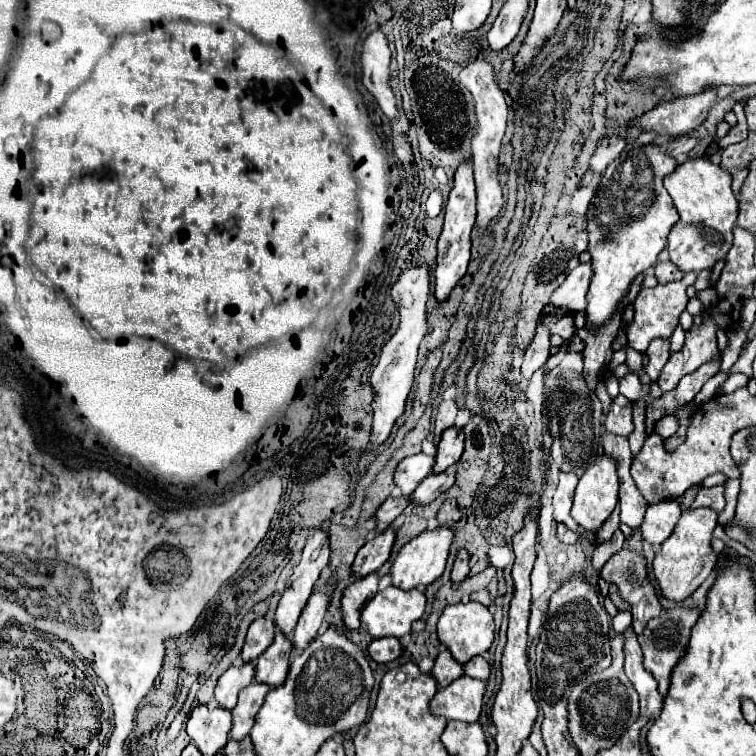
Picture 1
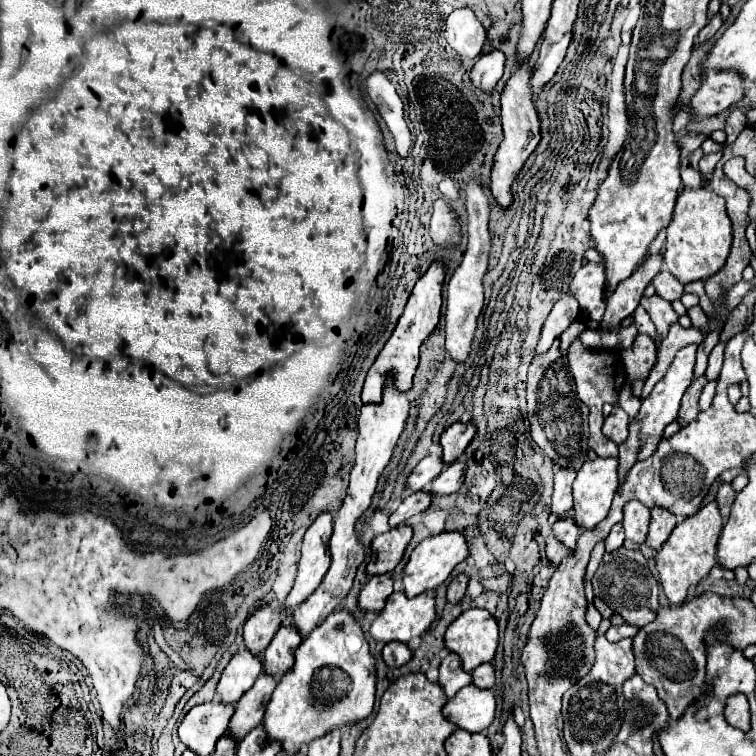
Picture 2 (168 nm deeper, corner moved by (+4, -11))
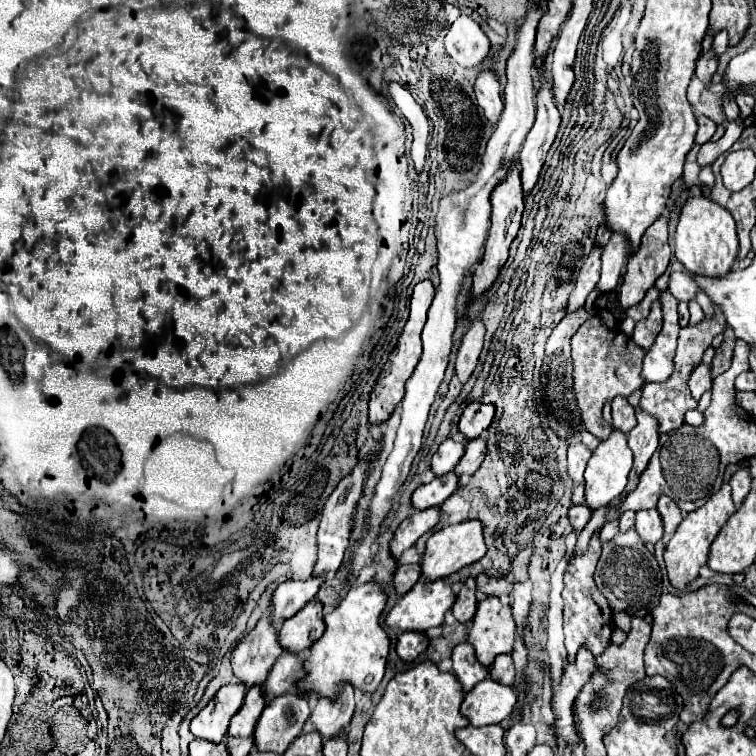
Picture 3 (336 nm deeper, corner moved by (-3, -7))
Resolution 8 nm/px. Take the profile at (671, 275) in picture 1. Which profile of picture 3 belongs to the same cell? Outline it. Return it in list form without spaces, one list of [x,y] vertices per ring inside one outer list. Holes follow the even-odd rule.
[[[673,271],[669,279],[669,293],[679,301],[691,301],[697,293],[697,283],[685,271]]]

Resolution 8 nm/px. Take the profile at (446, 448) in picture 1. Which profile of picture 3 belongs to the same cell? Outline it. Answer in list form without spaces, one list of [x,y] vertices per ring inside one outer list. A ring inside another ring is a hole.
[[[469,403],[461,415],[459,431],[465,435],[467,441],[477,439],[489,425],[495,415],[495,407],[491,403]]]

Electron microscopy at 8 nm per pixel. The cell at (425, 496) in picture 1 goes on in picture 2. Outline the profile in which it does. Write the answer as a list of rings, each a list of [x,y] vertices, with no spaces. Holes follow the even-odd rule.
[[[454,461],[450,463],[432,483],[430,483],[430,491],[434,495],[450,495],[456,493],[462,487],[464,481],[464,463],[462,461]]]

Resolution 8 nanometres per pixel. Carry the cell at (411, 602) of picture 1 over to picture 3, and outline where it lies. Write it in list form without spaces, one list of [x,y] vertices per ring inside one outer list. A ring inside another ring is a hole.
[[[419,579],[415,587],[405,593],[395,607],[387,613],[385,623],[397,633],[403,631],[427,631],[443,623],[445,611],[455,603],[455,593],[447,583]]]

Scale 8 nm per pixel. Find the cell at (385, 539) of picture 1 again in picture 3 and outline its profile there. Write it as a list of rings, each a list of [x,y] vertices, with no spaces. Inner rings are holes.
[[[431,507],[425,511],[415,511],[411,517],[407,517],[395,531],[393,539],[391,539],[391,555],[395,561],[401,559],[403,551],[411,549],[415,545],[415,541],[431,531],[439,521],[439,509]]]

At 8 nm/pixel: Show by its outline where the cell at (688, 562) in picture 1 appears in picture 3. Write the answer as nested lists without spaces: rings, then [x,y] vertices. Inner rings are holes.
[[[723,485],[715,495],[709,497],[709,501],[699,507],[697,511],[687,513],[687,517],[679,523],[675,535],[671,537],[671,541],[665,547],[665,565],[667,565],[667,575],[669,581],[675,589],[685,589],[693,579],[699,577],[699,569],[703,565],[707,565],[707,557],[709,557],[709,547],[713,543],[713,539],[717,537],[717,533],[721,531],[721,527],[727,523],[727,519],[735,513],[735,505],[731,501],[731,487]]]

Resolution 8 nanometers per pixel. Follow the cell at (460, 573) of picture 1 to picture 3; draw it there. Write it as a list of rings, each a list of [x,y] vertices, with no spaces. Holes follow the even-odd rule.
[[[469,577],[469,579],[463,583],[463,587],[461,587],[459,595],[457,595],[457,601],[455,601],[455,605],[453,605],[453,615],[455,615],[457,621],[467,623],[467,621],[471,621],[471,617],[475,615],[475,609],[477,609],[475,579]]]

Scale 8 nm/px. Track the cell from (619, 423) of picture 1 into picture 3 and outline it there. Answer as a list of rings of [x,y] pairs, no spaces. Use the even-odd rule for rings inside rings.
[[[615,397],[611,407],[613,407],[613,429],[623,431],[627,435],[635,427],[635,423],[637,423],[635,409],[627,403],[625,397]]]

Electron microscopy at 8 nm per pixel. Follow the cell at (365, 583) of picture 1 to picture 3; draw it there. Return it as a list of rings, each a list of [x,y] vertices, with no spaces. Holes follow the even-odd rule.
[[[419,563],[415,565],[399,565],[395,575],[393,575],[393,587],[397,591],[397,595],[405,595],[421,577],[421,567]]]

